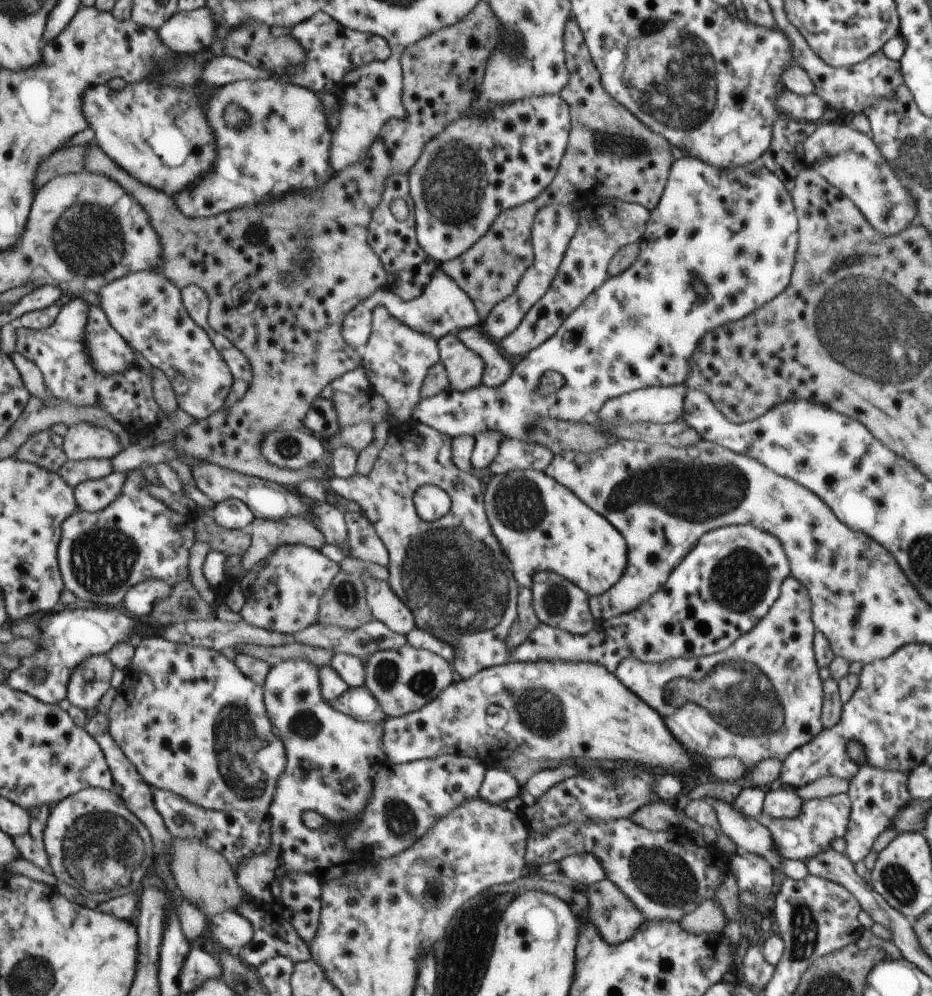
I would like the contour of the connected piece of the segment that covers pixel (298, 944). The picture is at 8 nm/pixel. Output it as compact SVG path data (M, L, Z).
M247 893L246 901L248 901L248 920L256 926L256 936L250 945L246 945L237 953L248 965L258 969L276 956L286 956L294 960L295 963L313 959L309 944L297 933L295 926L290 921L285 921L282 918L279 905L266 900L261 901L250 893Z

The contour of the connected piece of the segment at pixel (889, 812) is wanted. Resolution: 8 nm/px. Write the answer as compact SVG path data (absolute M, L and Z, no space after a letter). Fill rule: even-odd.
M851 742L848 745L848 751L855 762L861 767L860 772L849 781L847 794L851 800L850 820L848 821L848 830L844 835L846 840L846 852L844 854L854 862L854 865L872 850L876 838L884 832L893 828L892 820L894 816L910 802L914 800L908 792L909 772L896 772L896 770L878 770L872 768L866 760L864 746L860 742Z

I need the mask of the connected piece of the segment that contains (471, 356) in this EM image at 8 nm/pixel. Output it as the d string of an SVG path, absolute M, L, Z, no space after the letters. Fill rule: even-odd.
M456 333L448 334L438 339L439 358L452 390L466 392L474 386L480 386L483 378L483 358L476 354L462 340L456 338Z

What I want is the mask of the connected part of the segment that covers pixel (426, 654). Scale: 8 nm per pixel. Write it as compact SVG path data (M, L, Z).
M410 643L400 648L375 652L365 663L365 685L375 695L380 708L388 717L401 717L415 713L435 700L443 690L454 682L454 672L450 676L450 664L442 655L426 649L417 649Z

